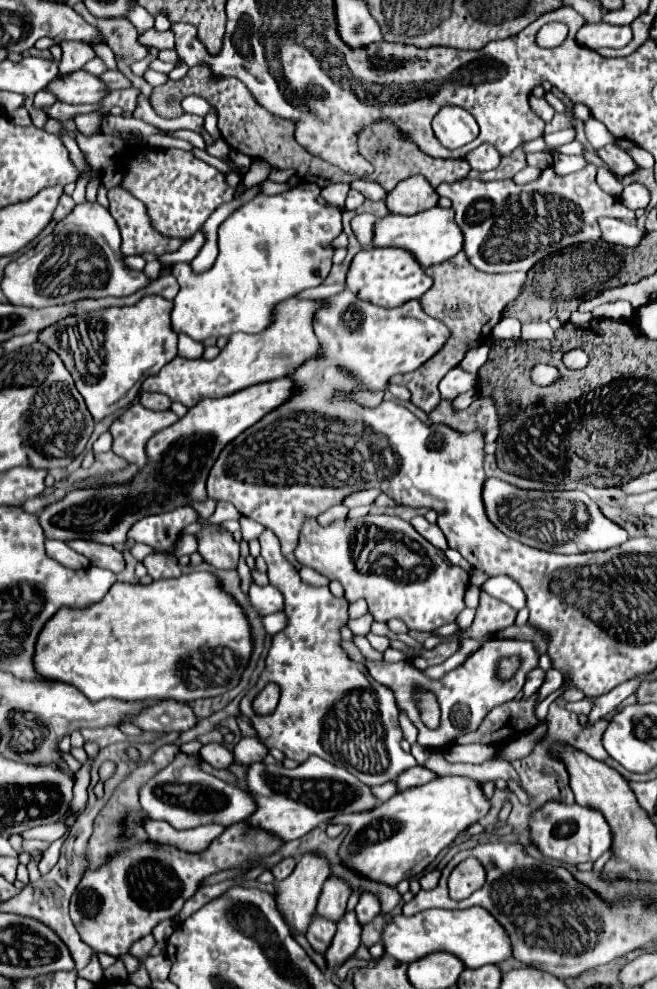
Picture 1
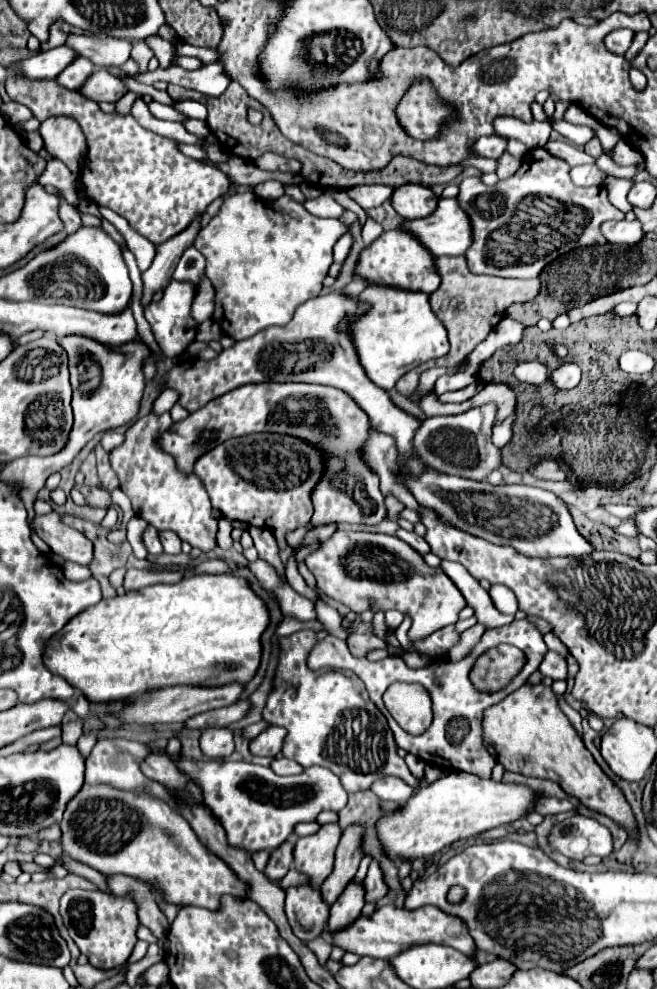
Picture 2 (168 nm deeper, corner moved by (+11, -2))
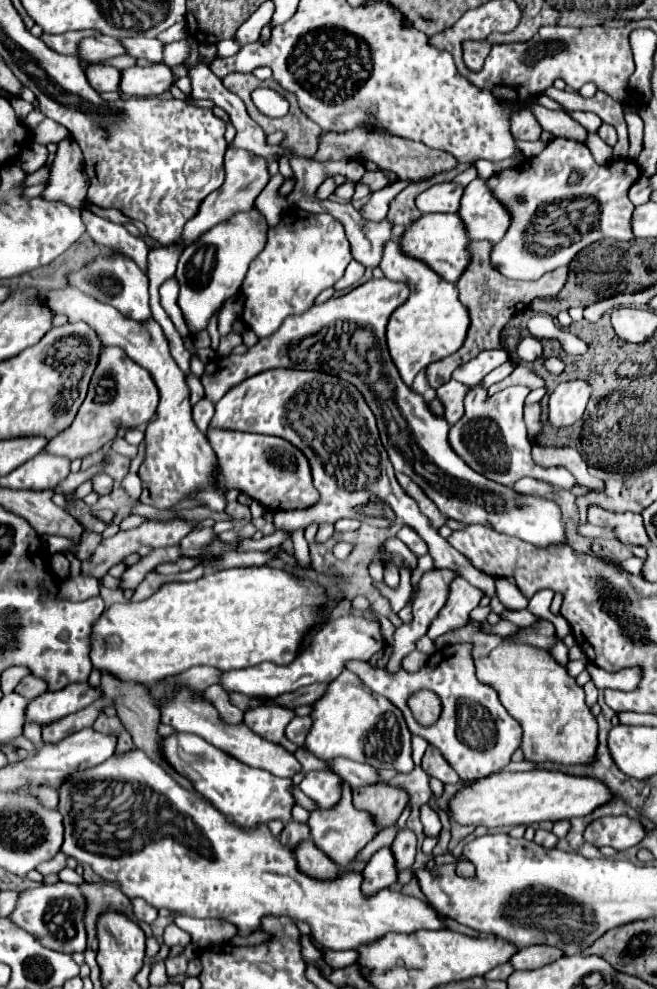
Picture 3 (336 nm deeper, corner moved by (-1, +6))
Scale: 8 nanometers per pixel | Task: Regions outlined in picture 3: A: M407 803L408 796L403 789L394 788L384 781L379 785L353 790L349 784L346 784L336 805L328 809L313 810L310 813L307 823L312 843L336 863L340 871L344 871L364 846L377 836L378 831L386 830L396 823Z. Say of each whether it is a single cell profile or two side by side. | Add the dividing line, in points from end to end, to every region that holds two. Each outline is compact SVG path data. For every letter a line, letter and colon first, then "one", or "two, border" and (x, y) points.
A: two, border (352, 790), (350, 792), (353, 805), (365, 812), (378, 830)

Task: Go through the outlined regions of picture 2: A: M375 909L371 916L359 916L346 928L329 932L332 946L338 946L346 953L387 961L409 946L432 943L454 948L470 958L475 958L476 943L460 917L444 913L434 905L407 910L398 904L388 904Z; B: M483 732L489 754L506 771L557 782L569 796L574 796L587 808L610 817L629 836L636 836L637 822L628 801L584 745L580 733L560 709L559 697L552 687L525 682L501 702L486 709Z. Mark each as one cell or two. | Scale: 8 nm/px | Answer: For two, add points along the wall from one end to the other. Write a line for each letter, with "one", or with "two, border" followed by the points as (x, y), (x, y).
A: one
B: one

